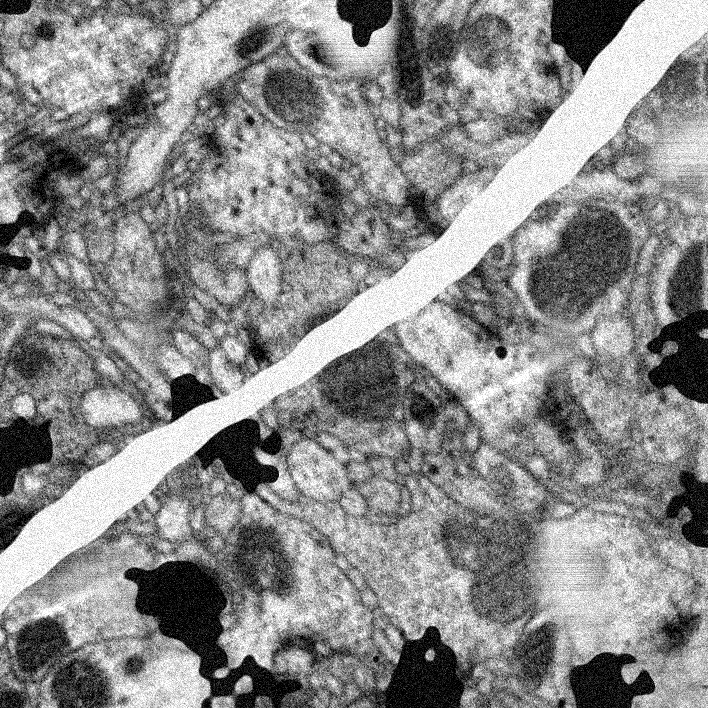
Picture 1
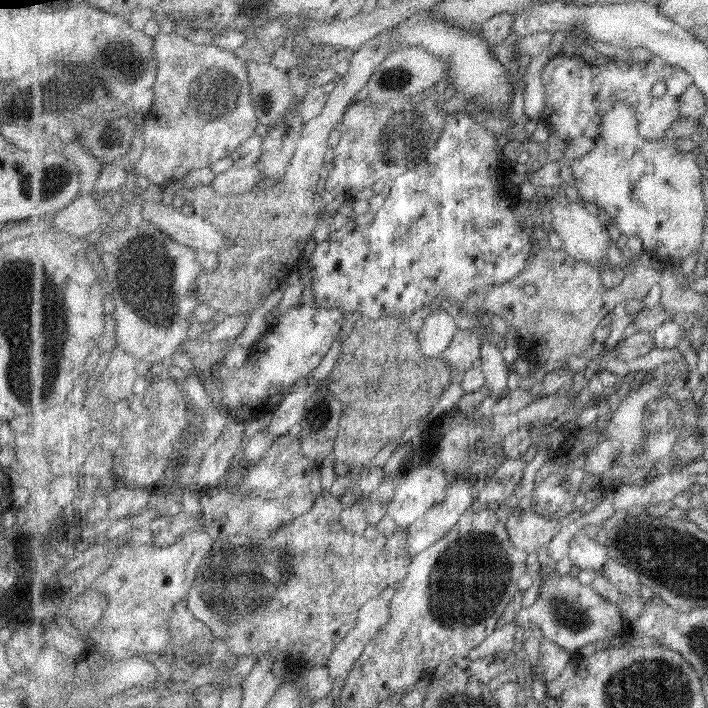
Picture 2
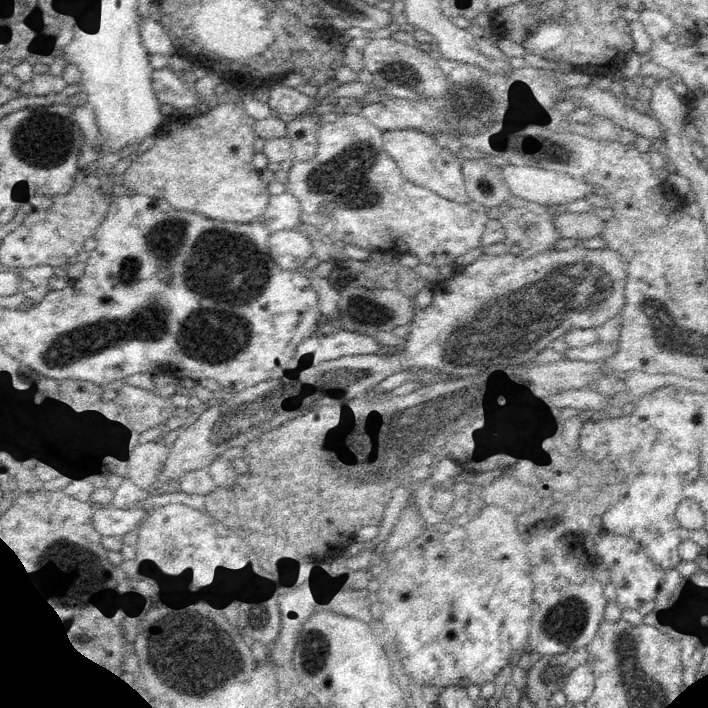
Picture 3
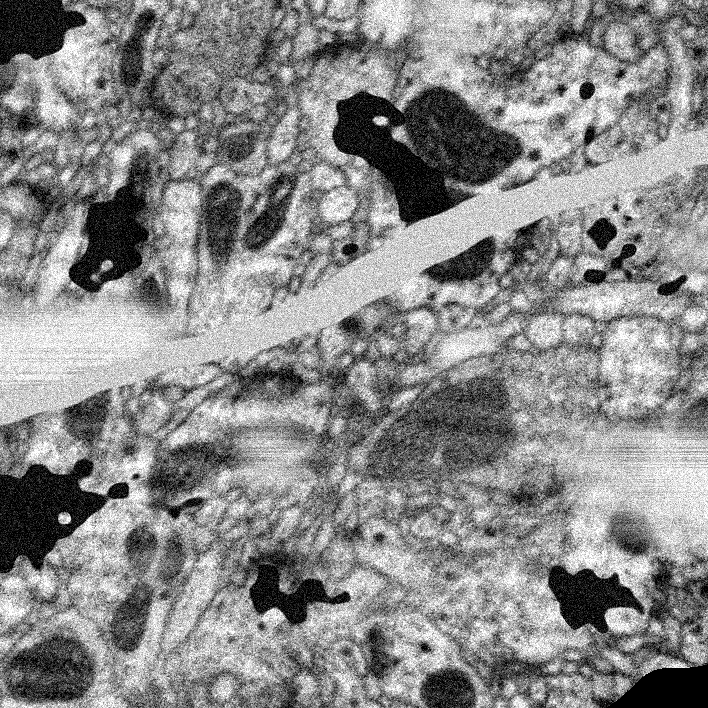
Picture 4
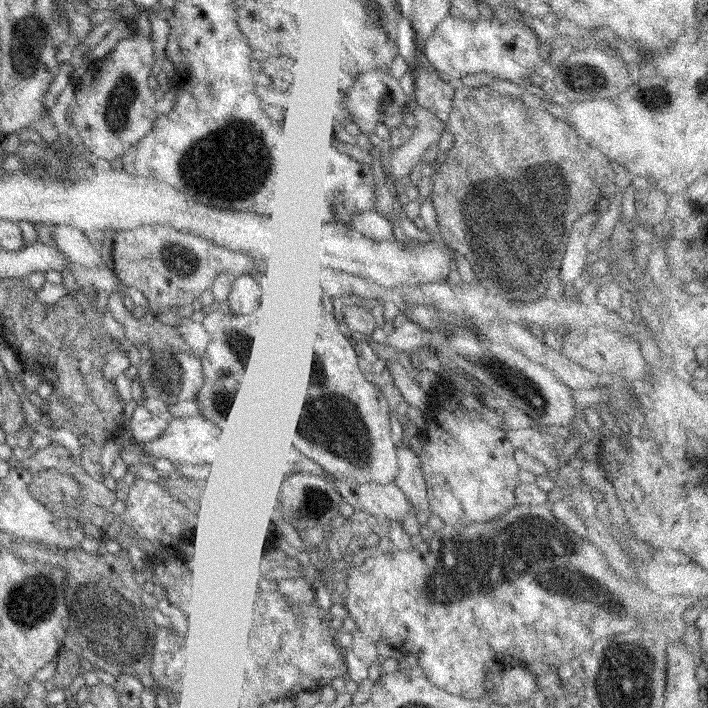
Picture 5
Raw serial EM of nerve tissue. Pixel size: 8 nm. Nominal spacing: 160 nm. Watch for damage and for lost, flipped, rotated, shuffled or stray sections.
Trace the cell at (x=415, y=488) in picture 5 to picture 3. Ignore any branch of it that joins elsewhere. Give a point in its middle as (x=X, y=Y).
(x=569, y=225)

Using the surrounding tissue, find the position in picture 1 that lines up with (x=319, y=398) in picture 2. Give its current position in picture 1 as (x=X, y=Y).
(x=422, y=383)

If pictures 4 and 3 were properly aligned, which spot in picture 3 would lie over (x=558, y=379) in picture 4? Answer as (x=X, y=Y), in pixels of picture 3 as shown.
(x=253, y=500)

